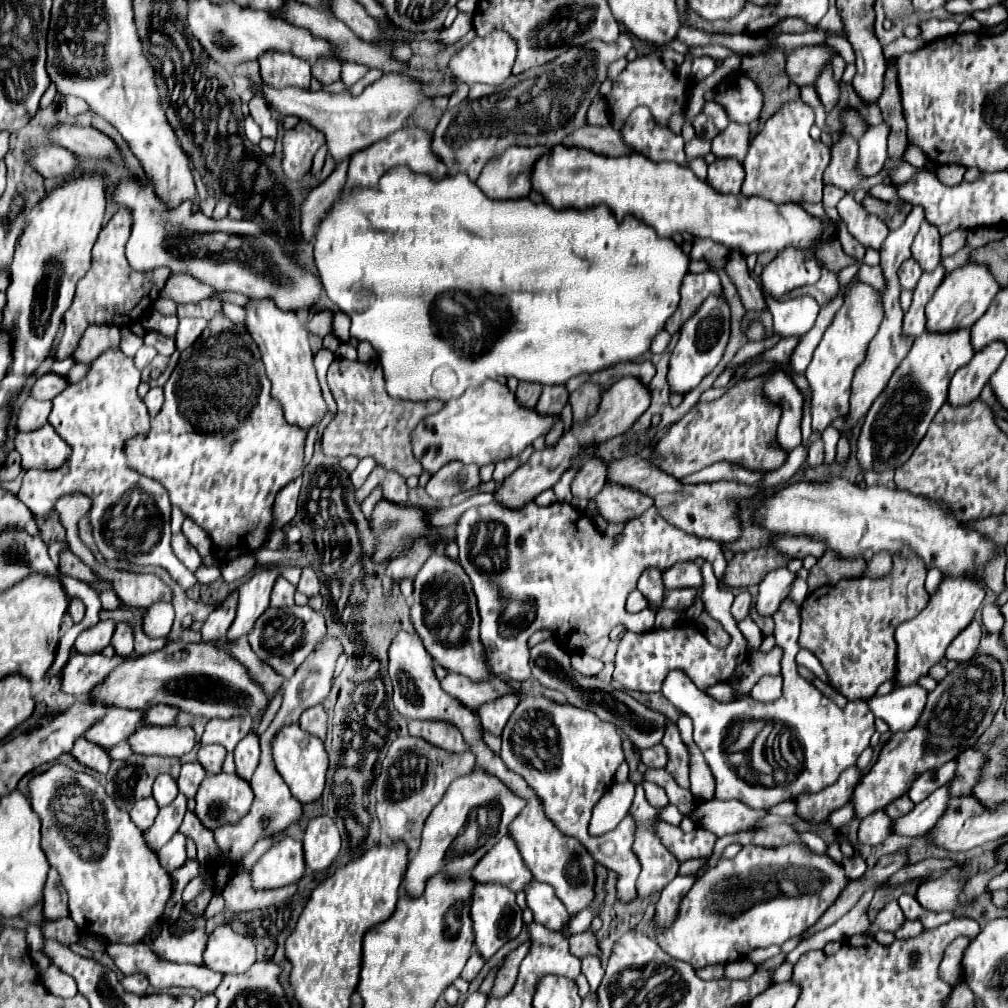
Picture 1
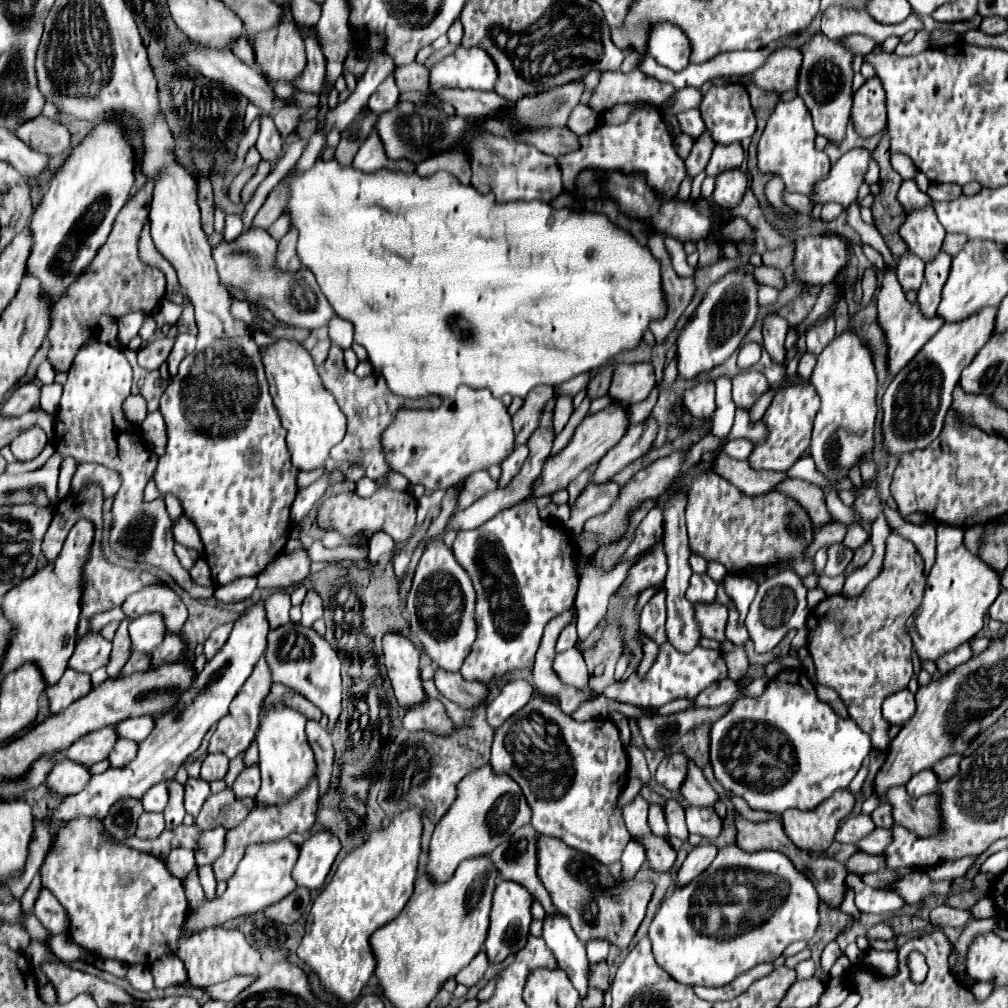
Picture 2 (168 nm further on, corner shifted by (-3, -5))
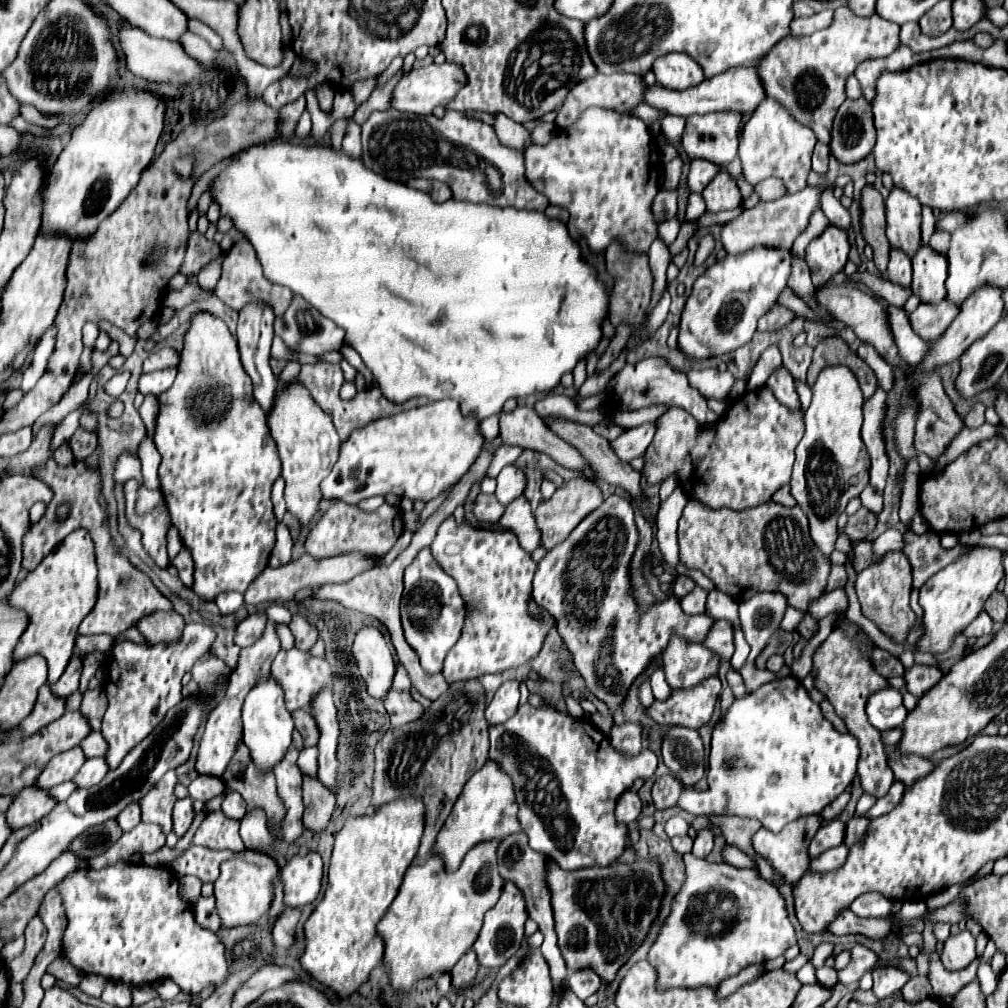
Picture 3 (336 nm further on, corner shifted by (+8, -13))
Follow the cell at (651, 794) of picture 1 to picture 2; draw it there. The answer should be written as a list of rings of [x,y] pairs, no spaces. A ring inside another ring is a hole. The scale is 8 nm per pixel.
[[[650,805],[648,827],[652,829],[652,833],[656,833],[656,837],[666,837],[666,835],[668,835],[668,827],[666,827],[664,811],[662,811],[660,805]]]

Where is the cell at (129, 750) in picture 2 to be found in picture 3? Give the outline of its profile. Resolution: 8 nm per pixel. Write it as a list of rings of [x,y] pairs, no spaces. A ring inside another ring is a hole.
[[[91,757],[85,761],[85,765],[81,767],[81,773],[77,773],[77,777],[73,777],[73,781],[77,783],[77,787],[93,787],[107,773],[109,773],[109,765],[107,765],[105,757]]]

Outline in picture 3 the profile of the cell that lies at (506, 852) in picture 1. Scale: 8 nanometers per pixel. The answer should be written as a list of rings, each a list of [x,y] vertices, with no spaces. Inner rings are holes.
[[[515,833],[515,835],[509,835],[501,841],[501,845],[497,847],[497,865],[499,865],[499,875],[507,881],[513,881],[521,891],[523,891],[523,897],[525,897],[525,903],[527,903],[527,911],[529,911],[529,917],[533,921],[537,921],[539,925],[539,931],[543,933],[545,941],[541,945],[541,953],[543,957],[547,959],[549,967],[551,967],[551,977],[553,977],[553,983],[555,983],[555,991],[557,991],[557,985],[561,985],[561,981],[567,979],[567,971],[565,971],[565,961],[561,957],[561,951],[557,949],[557,935],[555,935],[555,929],[553,929],[553,909],[549,905],[549,889],[543,881],[543,873],[541,873],[541,867],[545,863],[545,855],[543,853],[537,853],[533,851],[529,845],[527,845],[527,837],[525,833]]]

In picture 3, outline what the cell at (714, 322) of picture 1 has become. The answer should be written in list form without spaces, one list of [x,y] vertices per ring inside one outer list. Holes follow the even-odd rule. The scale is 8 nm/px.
[[[753,249],[745,255],[729,255],[709,267],[693,285],[679,323],[679,351],[691,361],[725,355],[751,341],[759,317],[775,305],[779,291],[787,285],[791,267],[789,251]]]

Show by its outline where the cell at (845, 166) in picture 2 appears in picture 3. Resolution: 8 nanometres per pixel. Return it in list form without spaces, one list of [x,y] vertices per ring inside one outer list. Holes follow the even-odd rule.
[[[805,187],[793,195],[783,195],[777,201],[759,203],[753,209],[745,209],[737,219],[727,223],[721,231],[721,243],[729,255],[741,255],[755,247],[773,247],[773,249],[789,249],[797,235],[809,225],[811,213],[821,207],[821,195],[825,187]]]

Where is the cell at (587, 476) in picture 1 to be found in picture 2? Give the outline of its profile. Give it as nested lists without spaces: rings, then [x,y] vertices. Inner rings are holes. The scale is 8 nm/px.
[[[652,417],[646,419],[644,423],[628,425],[628,433],[624,433],[624,437],[602,457],[598,469],[592,475],[592,481],[604,483],[608,481],[606,477],[612,477],[638,457],[646,455],[656,441],[656,433],[658,433],[658,423]]]

